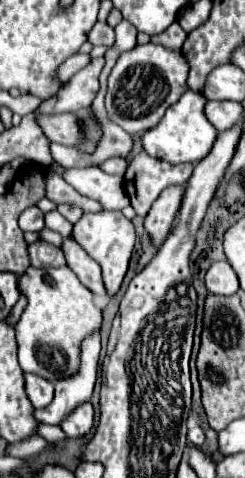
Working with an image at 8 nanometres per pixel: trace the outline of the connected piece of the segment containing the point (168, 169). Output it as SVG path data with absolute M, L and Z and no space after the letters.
M139 153L129 163L125 173L127 195L137 215L145 217L153 201L161 195L161 189L167 189L169 185L185 185L191 173L193 173L193 165L169 165L167 161L149 157L147 153Z

